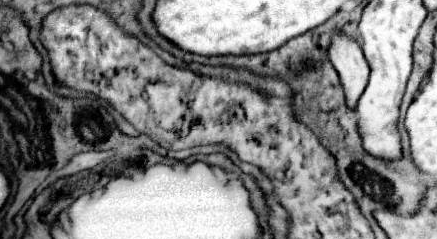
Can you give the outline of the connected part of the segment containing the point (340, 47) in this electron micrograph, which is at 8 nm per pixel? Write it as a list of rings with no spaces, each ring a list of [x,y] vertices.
[[[336,35],[330,45],[330,61],[340,75],[346,105],[350,109],[356,109],[356,103],[364,93],[364,87],[368,83],[368,73],[370,73],[370,67],[362,53],[362,45],[354,39]]]

